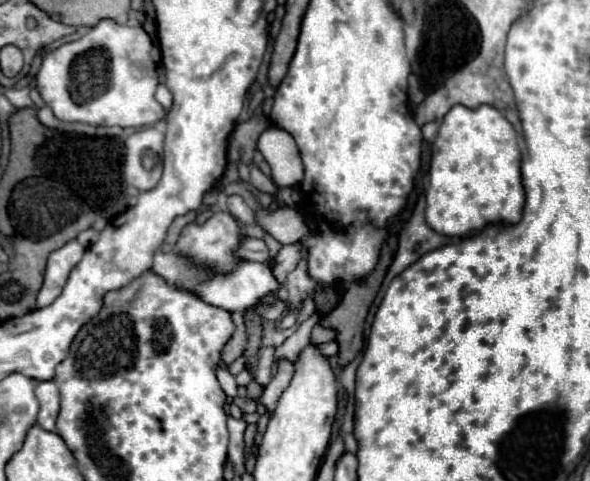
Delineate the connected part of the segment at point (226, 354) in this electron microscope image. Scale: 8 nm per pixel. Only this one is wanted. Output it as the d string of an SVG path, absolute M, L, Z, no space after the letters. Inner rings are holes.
M232 313L232 323L234 323L234 333L222 351L222 363L224 365L230 365L234 359L238 359L244 351L244 345L246 345L246 327L244 327L242 313Z

